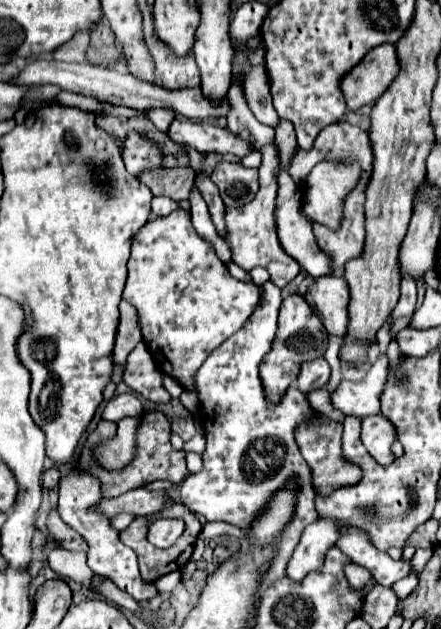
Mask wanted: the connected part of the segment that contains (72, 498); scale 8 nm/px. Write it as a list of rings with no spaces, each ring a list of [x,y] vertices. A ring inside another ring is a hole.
[[[72,470],[70,476],[66,480],[62,480],[60,484],[60,500],[58,500],[58,514],[60,518],[72,528],[76,530],[88,544],[88,566],[100,574],[100,576],[106,576],[110,578],[120,590],[128,592],[132,598],[136,598],[138,602],[144,602],[144,600],[152,600],[156,598],[160,592],[156,588],[154,582],[146,582],[142,576],[140,576],[140,570],[138,570],[138,564],[136,564],[136,554],[132,548],[124,546],[118,538],[118,532],[114,528],[110,528],[110,520],[96,514],[96,512],[90,512],[90,508],[94,504],[100,502],[100,484],[98,480],[90,478],[88,474],[82,474],[82,472],[76,472]]]

